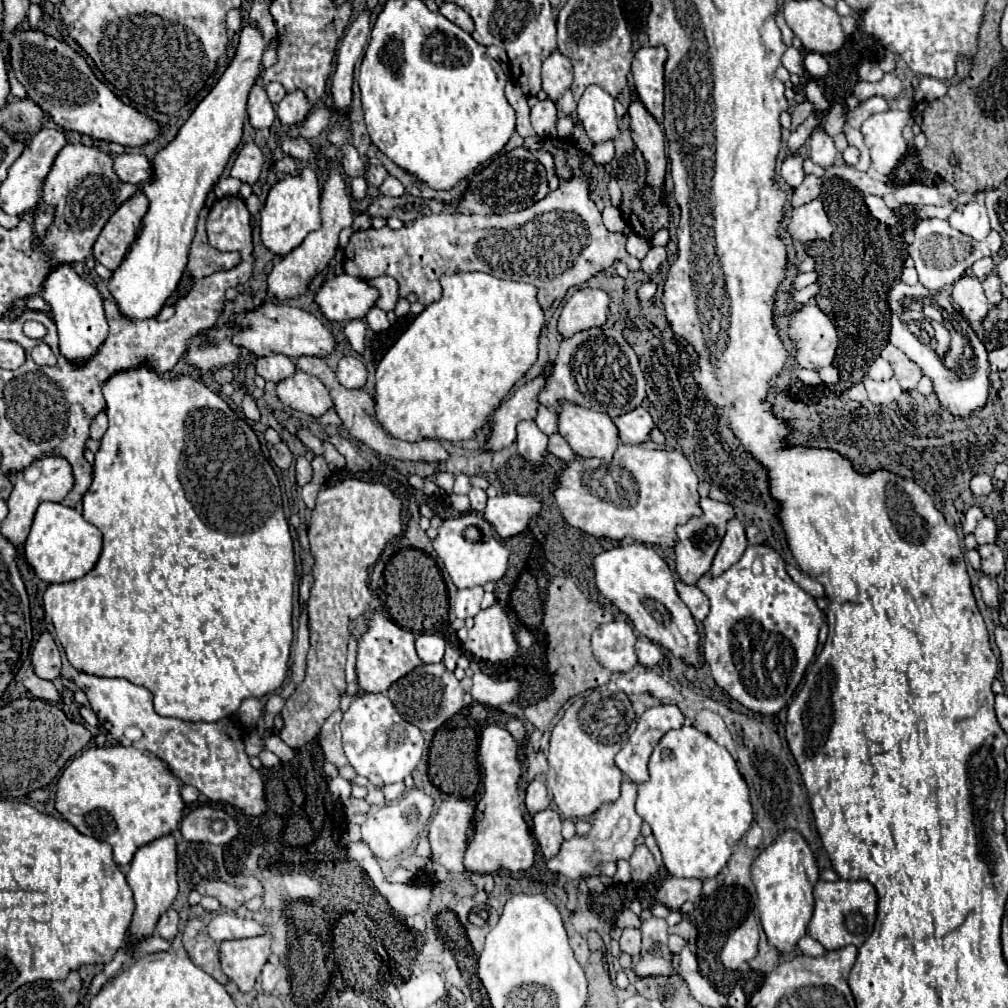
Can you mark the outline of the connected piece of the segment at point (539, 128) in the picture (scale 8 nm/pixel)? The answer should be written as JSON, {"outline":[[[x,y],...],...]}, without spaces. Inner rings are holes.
{"outline":[[[550,99],[538,101],[530,111],[530,119],[538,137],[556,137],[556,105]]]}

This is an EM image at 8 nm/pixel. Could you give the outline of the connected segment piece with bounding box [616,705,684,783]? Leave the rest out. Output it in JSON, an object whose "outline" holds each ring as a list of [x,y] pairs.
{"outline":[[[676,705],[650,707],[642,717],[638,717],[636,731],[630,735],[628,745],[616,755],[616,765],[624,775],[636,783],[650,779],[648,759],[652,749],[670,729],[680,729],[684,725],[684,715]]]}

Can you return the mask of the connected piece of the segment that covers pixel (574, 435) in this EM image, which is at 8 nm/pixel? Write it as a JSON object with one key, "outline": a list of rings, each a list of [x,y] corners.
{"outline":[[[564,405],[558,417],[558,431],[580,457],[612,461],[620,439],[614,421],[606,413],[596,413],[580,405]]]}

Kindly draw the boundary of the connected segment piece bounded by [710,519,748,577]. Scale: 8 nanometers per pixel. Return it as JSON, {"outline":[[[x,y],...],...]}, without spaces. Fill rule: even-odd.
{"outline":[[[732,519],[728,523],[726,537],[722,539],[722,545],[720,545],[720,549],[714,557],[710,575],[712,577],[722,575],[730,565],[734,565],[744,555],[746,547],[748,547],[748,541],[746,541],[746,535],[744,535],[744,525],[738,519]]]}

